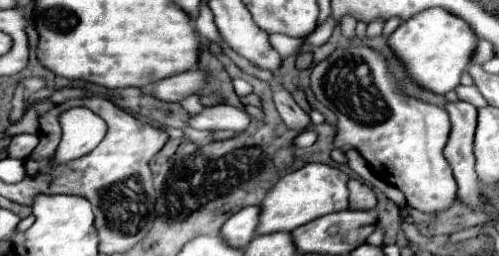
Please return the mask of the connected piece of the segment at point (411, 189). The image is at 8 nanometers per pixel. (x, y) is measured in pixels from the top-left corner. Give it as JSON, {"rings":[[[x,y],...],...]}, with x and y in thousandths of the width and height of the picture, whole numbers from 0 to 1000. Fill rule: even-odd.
{"rings":[[[741,184],[673,191],[625,270],[625,355],[677,457],[673,574],[705,566],[770,715],[798,730],[814,793],[850,832],[890,824],[914,770],[914,707],[886,598],[902,520],[898,441],[874,410],[802,371],[770,223]]]}

